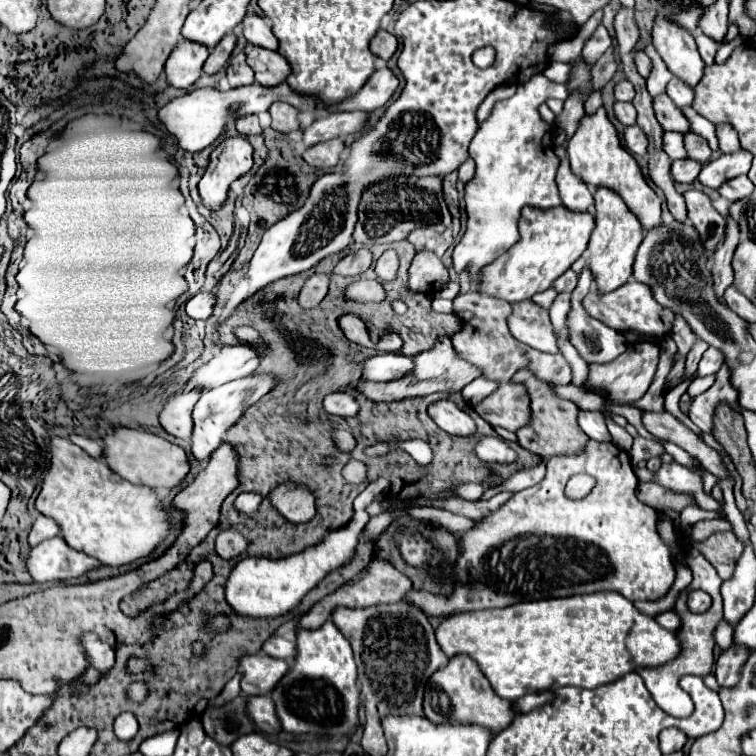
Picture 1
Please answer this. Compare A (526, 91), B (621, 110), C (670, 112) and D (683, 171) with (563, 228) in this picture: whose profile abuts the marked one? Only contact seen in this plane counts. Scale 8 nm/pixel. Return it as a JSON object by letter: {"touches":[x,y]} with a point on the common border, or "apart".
{"A":{"touches":[519,234]},"B":"apart","C":"apart","D":"apart"}

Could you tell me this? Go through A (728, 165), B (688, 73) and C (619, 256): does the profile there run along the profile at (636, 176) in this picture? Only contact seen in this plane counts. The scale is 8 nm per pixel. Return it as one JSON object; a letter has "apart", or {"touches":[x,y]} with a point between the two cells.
{"A":"apart","B":"apart","C":{"touches":[625,203]}}

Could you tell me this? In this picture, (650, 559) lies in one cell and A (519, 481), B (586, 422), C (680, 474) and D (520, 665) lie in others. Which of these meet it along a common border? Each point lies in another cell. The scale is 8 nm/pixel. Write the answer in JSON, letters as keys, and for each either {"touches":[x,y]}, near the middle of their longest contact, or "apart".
{"A":{"touches":[534,484]},"B":{"touches":[599,441]},"C":{"touches":[635,474]},"D":{"touches":[544,598]}}

